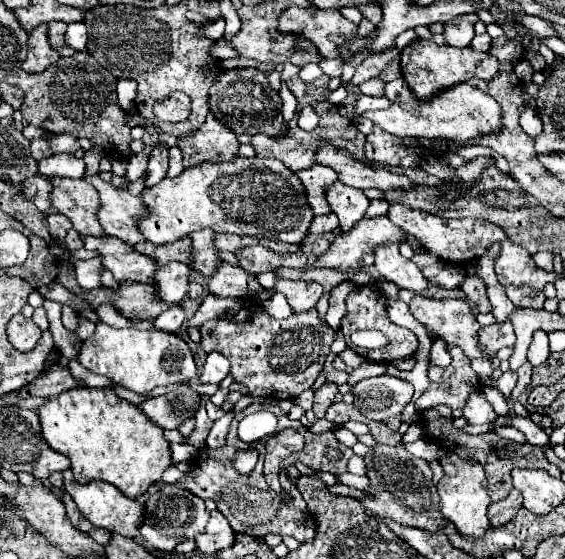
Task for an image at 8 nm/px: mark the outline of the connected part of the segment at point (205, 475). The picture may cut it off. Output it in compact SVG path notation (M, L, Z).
M248 405L246 409L238 411L234 415L234 421L230 425L230 433L226 437L226 447L224 449L210 449L210 447L202 447L198 457L194 459L194 467L190 473L186 473L178 483L182 487L188 487L188 491L192 491L194 495L198 495L200 499L214 499L218 511L228 519L230 527L236 533L244 533L250 537L266 537L266 535L280 535L280 537L294 537L302 543L312 541L314 533L316 533L316 519L312 519L312 513L306 511L306 507L302 505L302 495L296 489L290 489L288 495L292 497L290 501L284 501L276 491L272 491L268 487L268 483L264 481L264 473L262 473L262 457L256 463L256 469L250 475L242 475L236 471L234 467L234 457L238 453L238 449L246 449L242 447L242 441L238 439L238 423L254 413L254 409L258 409L258 405Z

